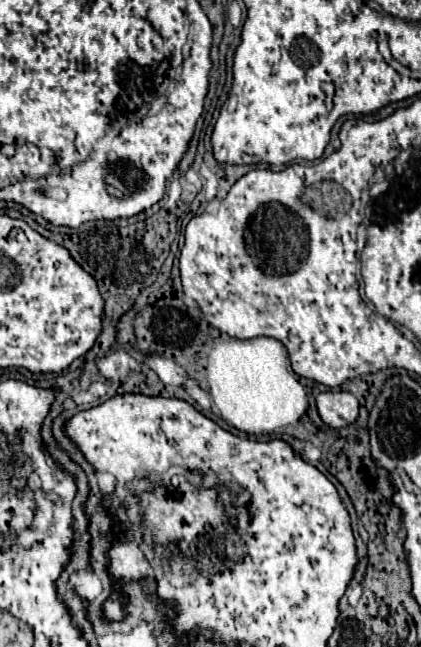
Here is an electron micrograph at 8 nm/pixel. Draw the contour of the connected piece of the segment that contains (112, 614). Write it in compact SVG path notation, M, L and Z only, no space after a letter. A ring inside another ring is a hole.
M113 594L105 602L105 614L107 614L107 620L123 620L123 600Z

